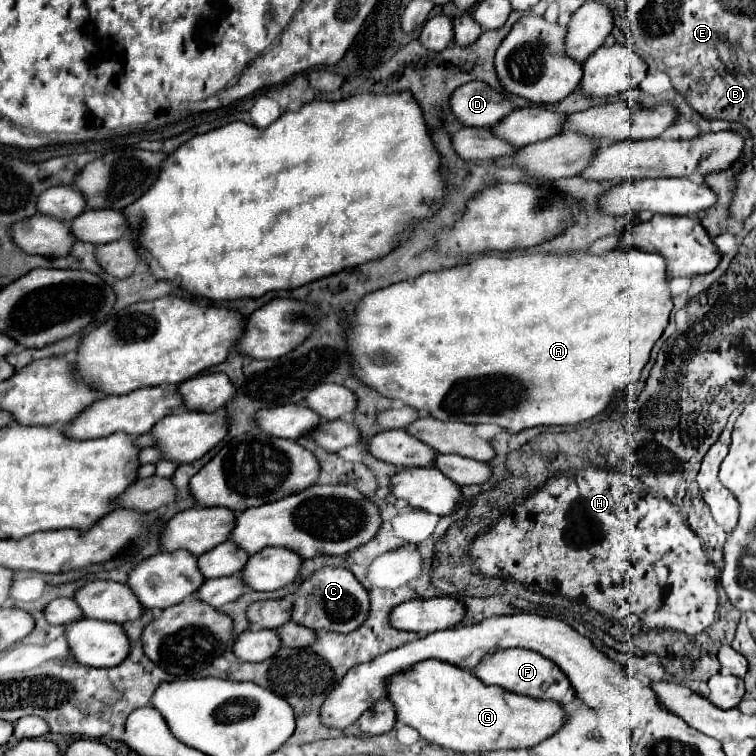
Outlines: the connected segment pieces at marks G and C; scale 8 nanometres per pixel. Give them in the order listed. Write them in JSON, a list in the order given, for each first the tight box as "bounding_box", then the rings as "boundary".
[{"bounding_box":[387,660,567,754],"boundary":[[[435,660],[391,676],[387,686],[387,700],[395,704],[399,722],[413,726],[427,742],[463,754],[533,748],[553,736],[567,720],[567,712],[555,700],[519,696],[499,686],[487,686],[471,672]]]},{"bounding_box":[291,566,369,632],"boundary":[[[325,566],[307,578],[299,590],[291,596],[293,600],[293,618],[297,624],[311,630],[333,630],[333,632],[353,632],[369,616],[369,592],[347,568]]]}]

